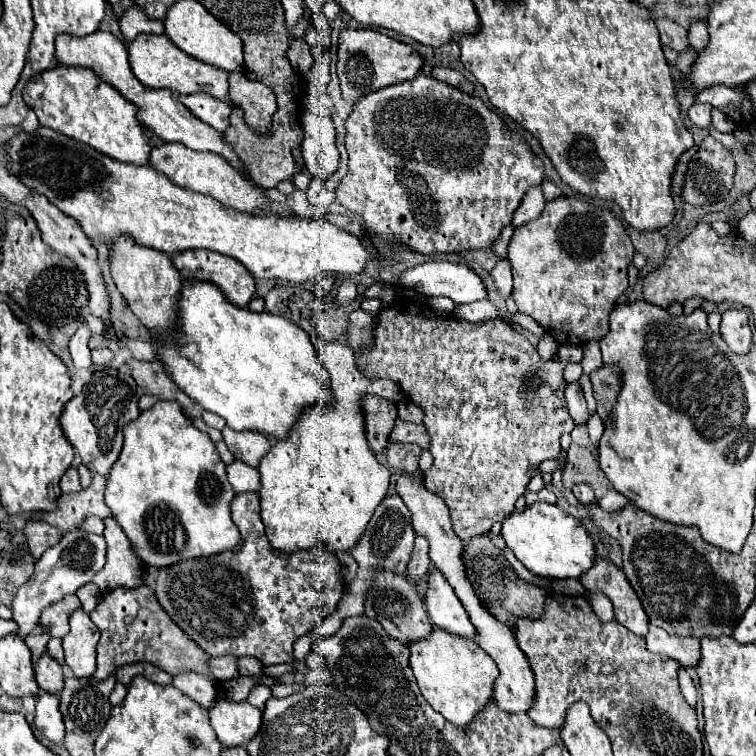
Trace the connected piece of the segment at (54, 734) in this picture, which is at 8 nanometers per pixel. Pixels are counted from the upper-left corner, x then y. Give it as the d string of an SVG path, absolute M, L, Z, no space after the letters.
M42 693L36 701L36 717L34 717L34 725L54 743L64 741L64 721L58 703L60 703L58 695Z

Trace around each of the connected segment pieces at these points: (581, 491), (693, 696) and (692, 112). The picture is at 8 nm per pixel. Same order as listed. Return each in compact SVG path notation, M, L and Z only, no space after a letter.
M578 483L572 487L572 493L576 495L576 499L582 503L582 505L588 505L588 503L594 503L596 497L594 497L594 491L588 483Z
M679 672L678 675L681 692L687 703L695 708L697 703L697 691L695 685L687 672Z
M694 103L688 109L688 117L698 127L710 127L710 111L712 111L712 107L708 103Z

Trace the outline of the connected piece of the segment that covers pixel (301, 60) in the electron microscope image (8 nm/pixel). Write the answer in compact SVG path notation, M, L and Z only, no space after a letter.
M294 39L290 51L288 51L288 59L292 63L292 67L298 73L308 73L314 65L314 57L312 57L312 49L304 39Z

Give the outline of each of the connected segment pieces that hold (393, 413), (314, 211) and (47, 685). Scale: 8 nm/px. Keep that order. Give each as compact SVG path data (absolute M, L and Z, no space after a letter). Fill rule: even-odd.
M366 395L362 399L362 411L366 415L366 437L370 449L378 455L386 449L390 431L394 429L394 421L398 417L396 403L376 395Z
M308 189L305 191L294 192L294 205L293 212L301 217L310 217L313 219L318 219L322 215L321 211L326 211L328 207L314 207L310 201L308 201ZM323 209L323 210L322 210Z
M48 651L42 653L34 671L36 671L36 683L42 691L46 691L46 693L60 693L62 691L62 687L64 687L62 667Z

